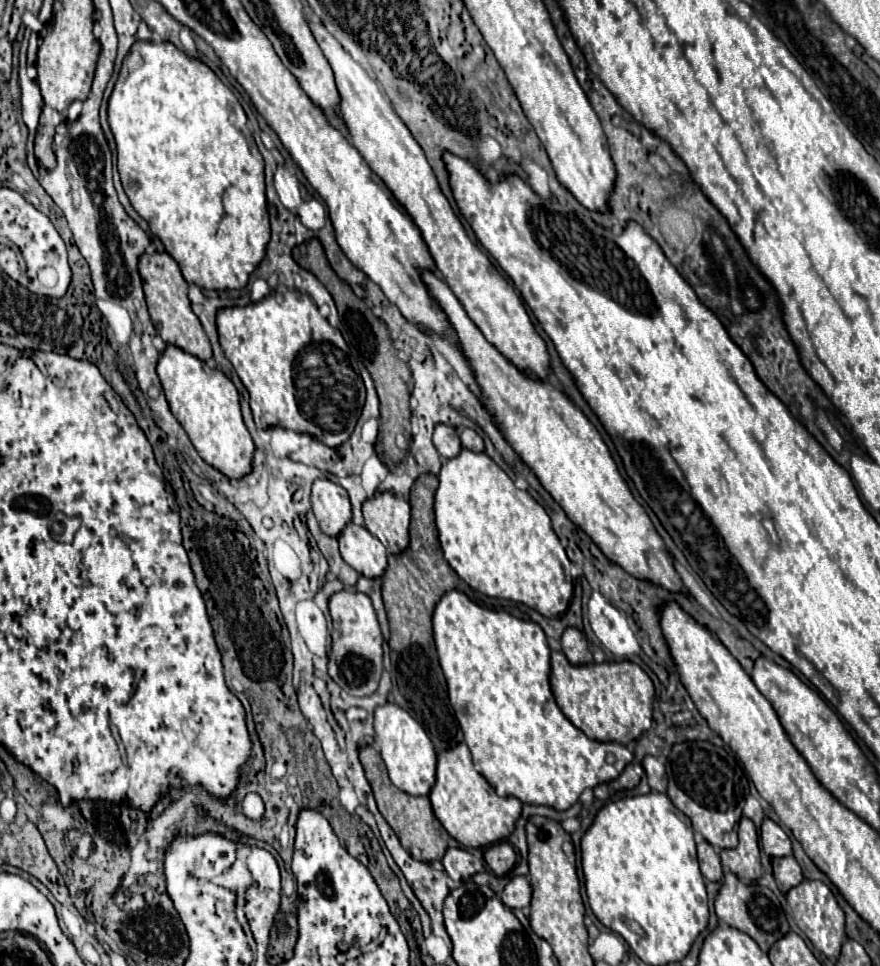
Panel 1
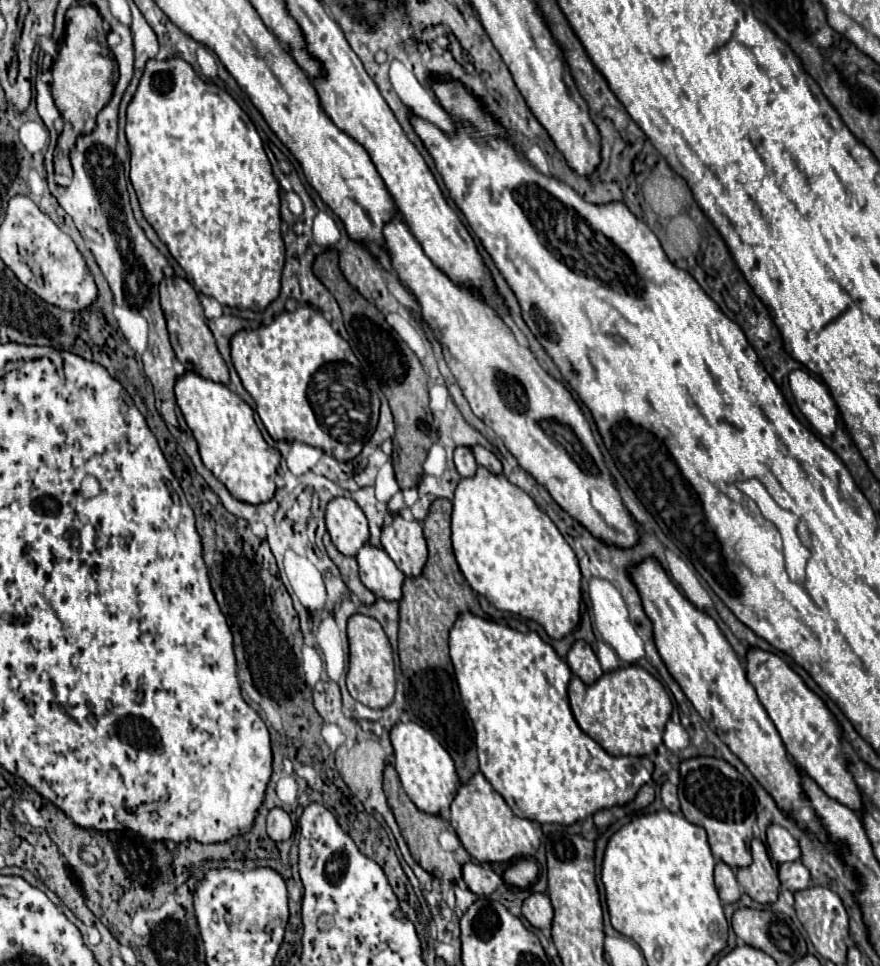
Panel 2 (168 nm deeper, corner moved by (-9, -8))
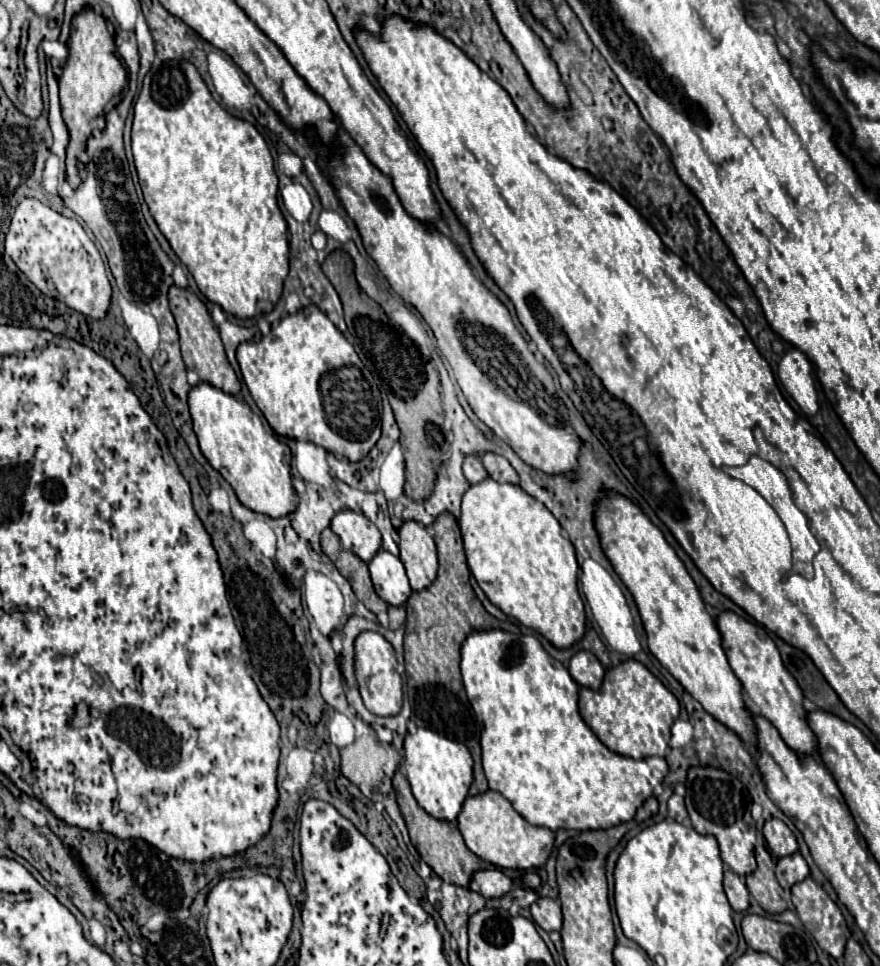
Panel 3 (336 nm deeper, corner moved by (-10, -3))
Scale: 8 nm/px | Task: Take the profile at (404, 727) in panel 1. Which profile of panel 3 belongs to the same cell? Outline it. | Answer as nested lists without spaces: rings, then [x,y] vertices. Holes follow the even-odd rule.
[[[418,728],[404,738],[404,766],[418,804],[438,820],[456,820],[472,784],[472,756],[464,744],[452,742],[428,728]]]

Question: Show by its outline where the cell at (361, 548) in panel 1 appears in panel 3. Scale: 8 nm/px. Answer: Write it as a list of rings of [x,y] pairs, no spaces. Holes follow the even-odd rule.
[[[378,550],[374,558],[368,562],[368,570],[374,582],[376,594],[384,602],[392,606],[402,606],[408,600],[412,588],[398,556],[386,550]]]

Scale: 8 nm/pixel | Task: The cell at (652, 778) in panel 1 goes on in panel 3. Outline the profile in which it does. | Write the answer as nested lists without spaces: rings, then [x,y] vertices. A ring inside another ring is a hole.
[[[672,794],[668,800],[668,816],[676,822],[688,822],[688,812],[684,808],[684,800],[678,794]]]

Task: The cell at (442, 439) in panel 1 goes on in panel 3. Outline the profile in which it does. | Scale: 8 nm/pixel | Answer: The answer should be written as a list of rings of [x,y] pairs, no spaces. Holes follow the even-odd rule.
[[[466,456],[464,462],[462,462],[462,470],[464,470],[464,476],[466,476],[466,480],[470,484],[476,484],[476,482],[480,482],[480,480],[484,480],[488,476],[488,472],[482,466],[478,456]]]

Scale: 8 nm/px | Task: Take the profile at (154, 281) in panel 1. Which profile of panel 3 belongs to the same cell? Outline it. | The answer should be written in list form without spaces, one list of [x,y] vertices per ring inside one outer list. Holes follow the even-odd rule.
[[[172,286],[168,290],[168,300],[170,300],[170,310],[172,310],[176,326],[178,326],[180,348],[182,348],[182,358],[184,358],[186,366],[190,370],[194,370],[202,382],[208,382],[228,394],[236,394],[240,390],[240,380],[224,354],[218,328],[212,322],[202,300],[190,288],[178,288],[178,286]]]

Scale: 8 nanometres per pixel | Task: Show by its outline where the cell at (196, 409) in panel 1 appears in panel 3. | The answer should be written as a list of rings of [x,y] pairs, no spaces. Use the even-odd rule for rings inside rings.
[[[200,382],[190,388],[188,406],[202,454],[234,488],[238,500],[246,508],[272,518],[286,516],[292,508],[296,508],[296,496],[290,480],[290,448],[278,442],[272,434],[266,434],[260,418],[246,402],[212,384]]]

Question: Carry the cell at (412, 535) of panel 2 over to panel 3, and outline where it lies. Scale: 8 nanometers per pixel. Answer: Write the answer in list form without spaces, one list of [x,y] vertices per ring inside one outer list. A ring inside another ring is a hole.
[[[406,520],[398,528],[398,548],[400,548],[400,560],[406,568],[406,574],[410,578],[412,590],[426,588],[436,578],[438,560],[436,560],[436,546],[426,526]]]

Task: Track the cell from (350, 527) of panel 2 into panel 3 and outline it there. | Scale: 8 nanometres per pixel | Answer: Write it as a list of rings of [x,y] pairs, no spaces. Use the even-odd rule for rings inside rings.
[[[340,510],[330,522],[330,528],[340,536],[342,546],[368,562],[382,544],[380,530],[358,510]]]

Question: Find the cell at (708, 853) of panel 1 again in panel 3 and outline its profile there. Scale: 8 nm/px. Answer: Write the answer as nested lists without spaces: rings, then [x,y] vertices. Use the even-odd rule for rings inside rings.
[[[724,866],[724,892],[728,896],[730,906],[736,912],[744,912],[748,908],[748,888],[744,884],[744,878],[732,872],[728,866]]]

